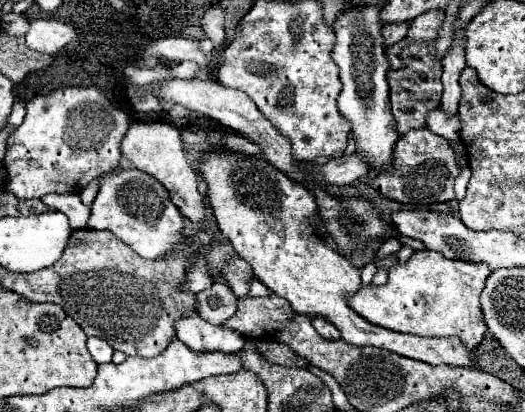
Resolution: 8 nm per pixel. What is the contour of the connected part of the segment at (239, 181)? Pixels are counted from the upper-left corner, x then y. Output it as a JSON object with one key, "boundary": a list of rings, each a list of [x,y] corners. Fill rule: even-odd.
{"boundary":[[[208,153],[198,169],[208,183],[208,197],[214,207],[218,229],[230,239],[236,253],[250,263],[256,279],[260,279],[274,295],[286,299],[294,313],[328,319],[342,333],[342,339],[352,345],[388,349],[430,365],[472,365],[472,351],[468,351],[460,339],[426,339],[388,331],[354,313],[346,305],[346,297],[360,287],[360,269],[352,267],[314,235],[306,221],[318,211],[314,195],[286,173],[278,171],[264,157]]]}

